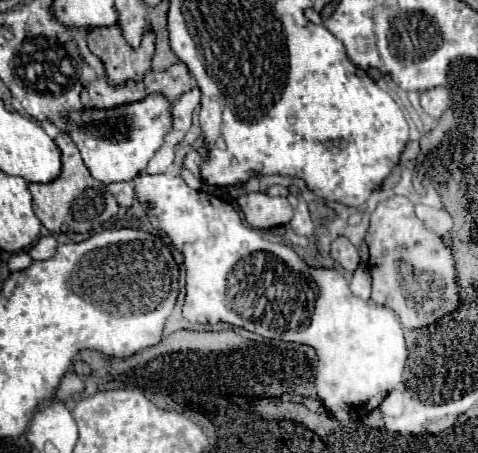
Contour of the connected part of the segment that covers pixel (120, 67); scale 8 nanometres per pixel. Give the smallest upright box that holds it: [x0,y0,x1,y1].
[87,25,155,87]

